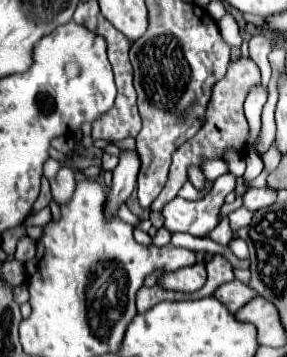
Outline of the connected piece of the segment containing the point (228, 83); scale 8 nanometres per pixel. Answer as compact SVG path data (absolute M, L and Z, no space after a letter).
M239 58L237 62L231 62L229 68L227 68L227 74L223 76L223 80L219 80L215 86L213 86L213 94L211 94L211 100L207 104L207 112L205 112L205 122L203 122L203 128L195 134L195 138L187 140L183 146L179 146L179 150L175 150L173 154L173 164L171 164L171 170L169 170L169 180L163 188L163 192L157 196L157 200L151 204L151 210L155 212L161 212L161 208L171 202L177 192L181 190L181 186L185 184L187 180L187 168L191 164L199 166L203 158L223 158L223 150L229 148L229 146L237 146L237 148L243 148L245 142L247 142L247 136L249 136L249 126L245 122L245 114L243 114L243 102L251 90L251 86L259 84L261 82L261 74L259 74L259 68L253 60L247 60L247 58Z

